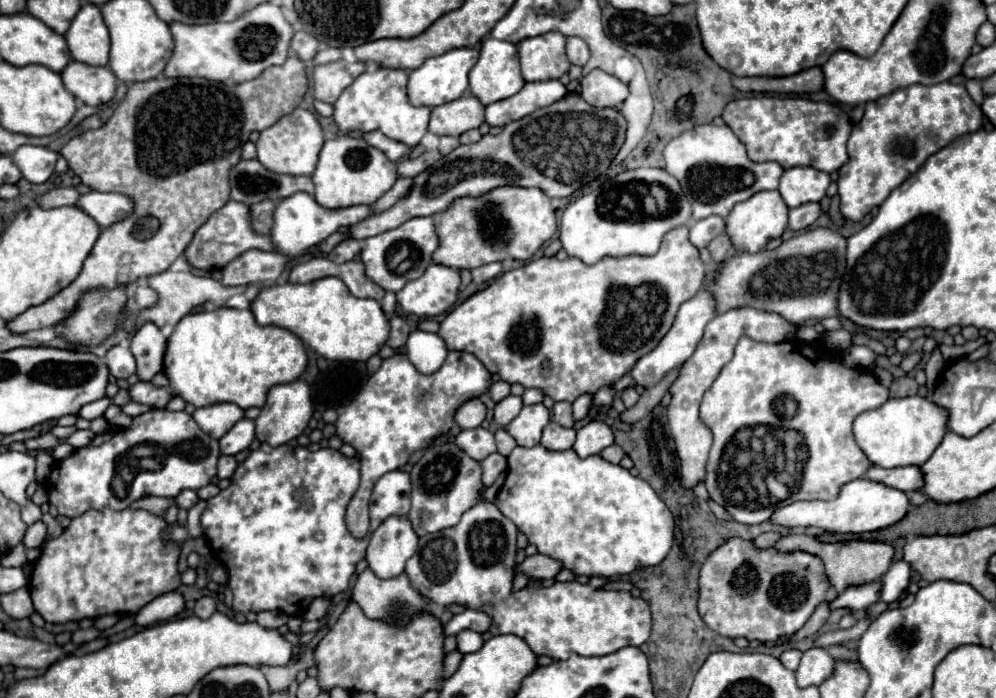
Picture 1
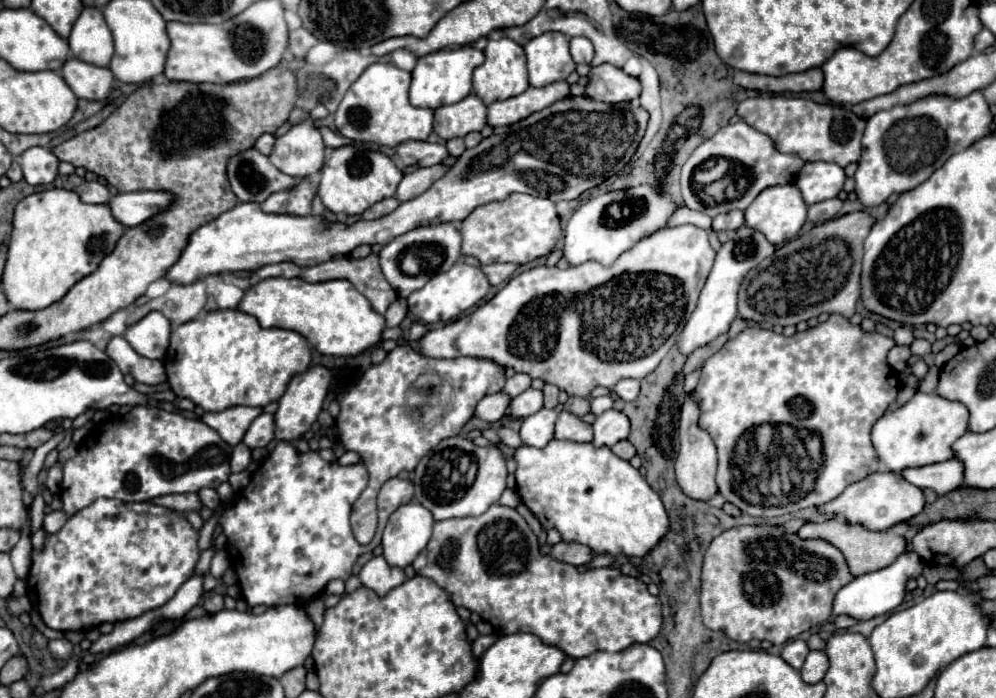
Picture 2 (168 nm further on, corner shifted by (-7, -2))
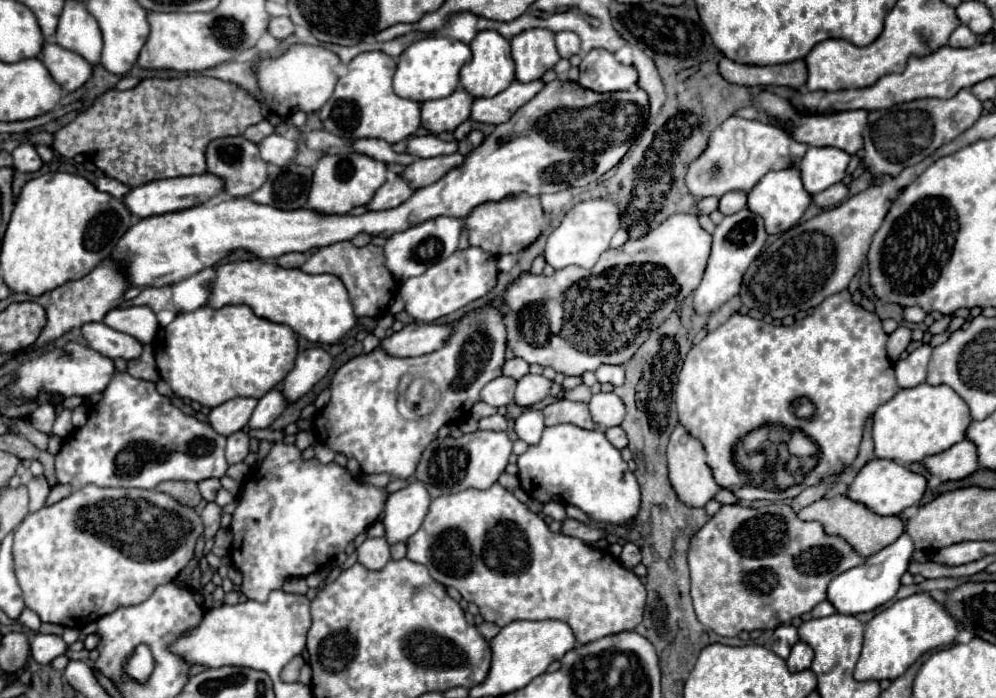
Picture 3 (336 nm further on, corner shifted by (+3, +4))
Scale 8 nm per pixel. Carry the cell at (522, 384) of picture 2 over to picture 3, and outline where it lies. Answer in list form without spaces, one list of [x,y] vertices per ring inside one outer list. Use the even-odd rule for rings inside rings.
[[[517,357],[505,361],[505,365],[503,365],[503,375],[505,377],[511,377],[515,381],[519,381],[527,373],[529,373],[529,365],[523,359],[517,359]]]

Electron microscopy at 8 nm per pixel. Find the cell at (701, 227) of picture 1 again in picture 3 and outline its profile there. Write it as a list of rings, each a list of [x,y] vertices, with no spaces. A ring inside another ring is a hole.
[[[729,193],[729,195],[723,195],[719,199],[719,211],[723,215],[733,215],[737,211],[741,211],[743,207],[747,205],[747,195],[745,193]]]

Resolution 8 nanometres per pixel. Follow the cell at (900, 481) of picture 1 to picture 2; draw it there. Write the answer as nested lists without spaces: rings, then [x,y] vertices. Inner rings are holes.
[[[949,459],[943,463],[933,463],[925,467],[905,469],[901,473],[909,483],[925,489],[933,489],[937,495],[945,495],[963,485],[963,461]]]

